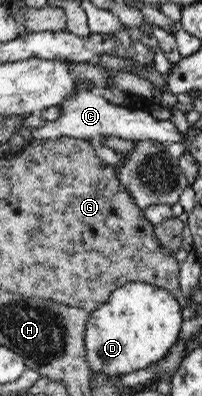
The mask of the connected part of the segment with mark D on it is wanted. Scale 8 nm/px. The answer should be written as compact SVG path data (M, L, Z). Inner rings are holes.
M142 282L126 284L112 290L109 298L99 303L88 316L84 337L88 365L91 371L118 377L148 367L170 352L175 345L180 323L183 320L180 305L170 296L168 290Z

